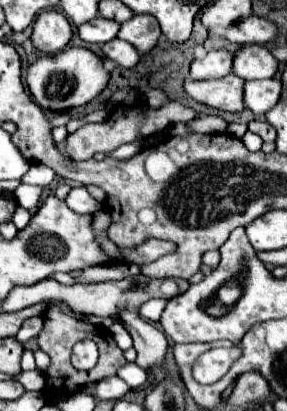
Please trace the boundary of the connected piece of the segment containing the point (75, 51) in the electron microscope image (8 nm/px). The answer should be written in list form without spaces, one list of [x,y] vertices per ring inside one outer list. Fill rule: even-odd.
[[[66,48],[54,56],[38,58],[34,64],[30,64],[26,74],[26,84],[36,104],[52,112],[64,112],[70,108],[86,106],[108,86],[108,80],[110,74],[104,70],[102,58],[98,58],[86,48]]]

